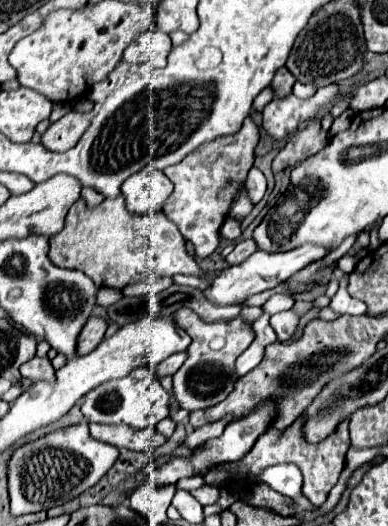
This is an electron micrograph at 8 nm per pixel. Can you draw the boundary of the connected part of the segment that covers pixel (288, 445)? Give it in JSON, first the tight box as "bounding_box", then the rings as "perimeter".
{"bounding_box":[218,418,350,506],"perimeter":[[[298,418],[290,428],[286,428],[284,432],[278,432],[276,428],[268,428],[254,444],[254,448],[240,460],[240,462],[234,462],[234,464],[222,464],[218,468],[230,468],[230,470],[236,470],[236,482],[234,482],[234,488],[236,490],[246,490],[250,486],[250,478],[254,474],[260,474],[264,468],[268,466],[274,466],[274,464],[284,464],[284,462],[290,462],[290,464],[296,464],[304,476],[304,486],[302,486],[302,494],[314,504],[314,506],[322,506],[328,498],[328,492],[330,488],[338,482],[338,476],[344,468],[344,456],[346,456],[346,450],[350,446],[350,434],[348,434],[348,420],[342,422],[338,426],[338,430],[328,436],[324,442],[320,444],[308,444],[304,438],[302,438],[302,420]]]}

